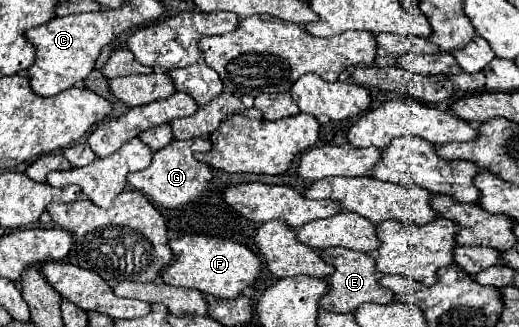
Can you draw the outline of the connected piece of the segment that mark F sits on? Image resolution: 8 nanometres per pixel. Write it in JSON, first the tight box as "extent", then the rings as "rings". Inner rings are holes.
{"extent":[159,234,261,298],"rings":[[[187,234],[171,240],[169,246],[175,260],[171,266],[163,268],[159,276],[163,278],[163,282],[171,286],[195,288],[215,298],[233,298],[241,294],[247,286],[251,286],[261,272],[259,256],[253,254],[247,246],[227,238]]]}

